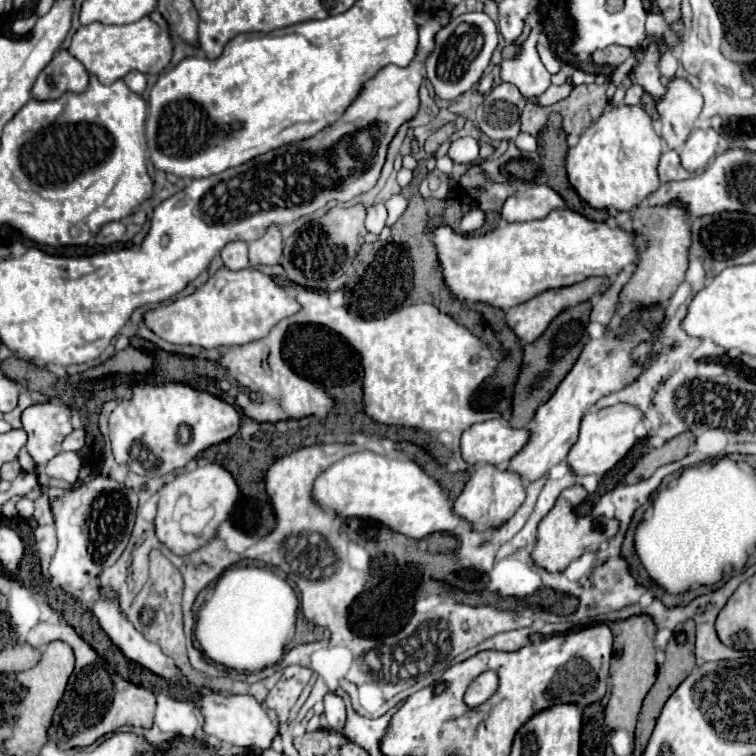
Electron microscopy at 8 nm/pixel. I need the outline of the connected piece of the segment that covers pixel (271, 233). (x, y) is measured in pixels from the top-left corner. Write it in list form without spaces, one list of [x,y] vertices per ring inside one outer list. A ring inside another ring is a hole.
[[[270,226],[262,238],[250,242],[250,264],[262,266],[262,264],[278,264],[282,258],[282,232],[280,226]]]

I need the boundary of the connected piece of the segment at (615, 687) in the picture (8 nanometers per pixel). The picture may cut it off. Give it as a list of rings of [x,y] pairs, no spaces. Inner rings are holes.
[[[648,614],[630,616],[626,620],[606,622],[614,634],[614,656],[610,662],[610,680],[612,680],[612,696],[606,706],[606,726],[608,728],[624,728],[630,734],[636,728],[636,718],[642,706],[644,696],[652,688],[656,680],[656,622]]]

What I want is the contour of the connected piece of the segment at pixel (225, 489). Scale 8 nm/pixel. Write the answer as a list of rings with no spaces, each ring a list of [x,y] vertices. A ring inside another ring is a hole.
[[[202,462],[196,470],[178,474],[170,484],[160,490],[158,514],[156,514],[156,536],[174,554],[186,556],[216,538],[218,526],[230,516],[236,500],[238,486],[232,474],[216,462]]]

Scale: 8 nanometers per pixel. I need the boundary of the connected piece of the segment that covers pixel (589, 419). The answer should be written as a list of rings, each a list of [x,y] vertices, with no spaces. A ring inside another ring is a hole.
[[[616,404],[598,412],[588,412],[582,418],[580,426],[580,436],[576,444],[570,448],[568,454],[568,464],[574,474],[584,476],[584,474],[596,474],[604,476],[608,470],[612,470],[636,444],[636,434],[634,428],[644,420],[644,414],[638,406],[634,404]]]

